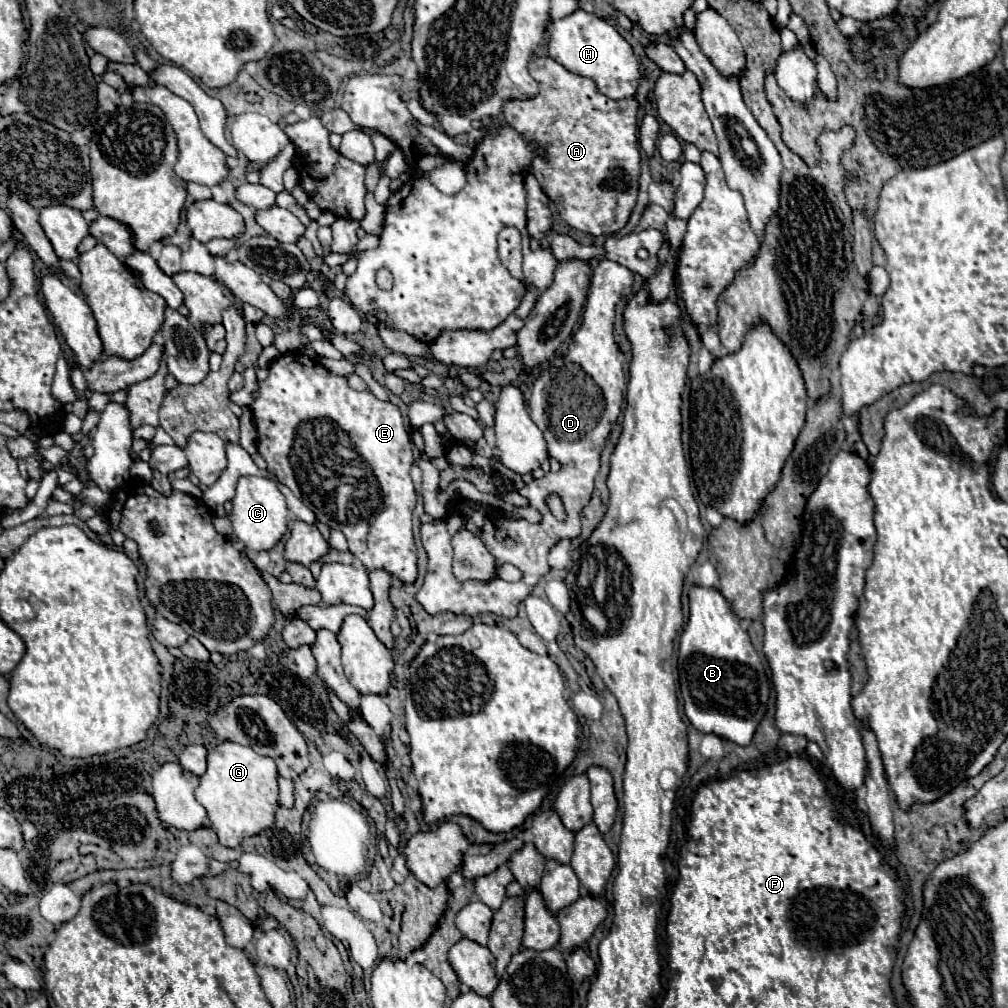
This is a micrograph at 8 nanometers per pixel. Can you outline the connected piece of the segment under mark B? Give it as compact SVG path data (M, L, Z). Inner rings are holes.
M691 586L689 588L689 622L681 634L681 640L679 640L679 686L681 686L681 696L683 696L683 708L685 708L685 716L689 718L689 722L699 730L699 732L705 732L705 734L717 734L719 738L725 738L737 746L747 746L757 730L757 726L761 724L763 716L765 716L765 710L767 710L767 700L769 700L769 680L765 676L765 666L761 662L761 658L757 656L755 648L751 646L749 642L749 634L747 630L741 628L741 622L737 618L737 614L731 610L731 604L725 600L725 596L717 590L717 588L705 588L705 586Z

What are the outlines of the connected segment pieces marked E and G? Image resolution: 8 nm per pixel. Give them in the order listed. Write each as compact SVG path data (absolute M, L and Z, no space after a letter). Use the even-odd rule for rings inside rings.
M301 352L283 354L269 366L269 378L259 382L249 408L257 430L257 452L265 458L269 472L307 504L319 522L341 530L349 542L349 550L367 570L381 568L403 582L415 582L417 556L411 514L417 496L409 476L413 452L399 408L375 398L369 390L353 390L345 376L327 370L317 358L309 358Z
M221 742L207 754L207 772L199 778L195 798L207 810L219 842L227 848L237 848L245 836L255 836L273 826L277 808L277 766L271 758L247 746Z

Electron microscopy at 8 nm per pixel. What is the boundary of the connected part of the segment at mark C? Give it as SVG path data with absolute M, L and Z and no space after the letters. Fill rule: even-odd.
M243 476L237 482L237 494L233 498L231 510L233 530L237 538L253 550L269 550L277 544L277 540L289 528L289 512L285 506L285 498L277 488L277 482L265 476Z

